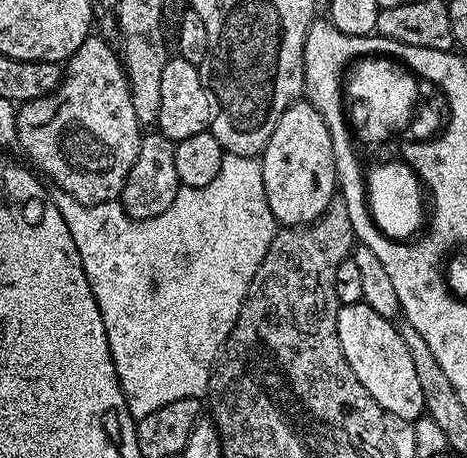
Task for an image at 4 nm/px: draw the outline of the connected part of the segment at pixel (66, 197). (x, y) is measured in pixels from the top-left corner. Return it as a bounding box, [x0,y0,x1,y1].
[53,154,279,421]

